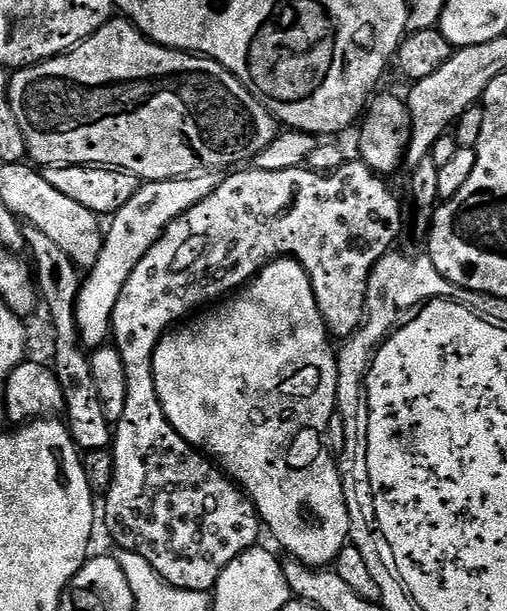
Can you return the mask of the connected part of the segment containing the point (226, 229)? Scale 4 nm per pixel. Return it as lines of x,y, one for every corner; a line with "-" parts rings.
354,159
352,161
350,160
342,165
340,169
335,170
329,178
321,177
319,173
314,173
308,167
288,169
287,171
263,171
256,167
245,167
240,171
230,172
226,176
230,176
226,181
225,178
218,180
215,191
211,191
211,195
207,195
207,199
195,203
195,207
191,207
183,215
179,215
179,219
175,219
165,228
161,237
147,251
147,255
143,255
143,259
139,259
135,271
131,271
123,291
119,295
119,303
115,303
111,341
123,359
123,371
127,371
127,403
123,407
123,415
115,423
115,432
112,434
113,482
109,492
104,494
103,497
103,501
105,501
105,525
109,528
109,533
113,536
113,541
117,544
116,548
118,550
126,549
135,555
143,555
143,559
147,559
147,563
151,563
151,567
155,567
157,574
175,587
187,591
203,591
204,593
212,591
217,585
219,575
223,575
226,567
239,555
243,555
258,544
257,536
263,533
263,522
257,516
257,508
253,506
253,502
249,500
248,496
210,458
194,449
193,446
188,445
171,427
163,407
159,403
159,395
155,391
153,352
156,351
161,338
182,319
188,318
194,311
200,310
202,307
208,306
210,303
216,302
218,299
224,298
226,295
248,285
267,263
265,253
273,253
269,255
292,255
305,268
311,279
317,306
321,312
321,318
325,320
326,329
334,338
348,339
352,337
365,322
365,300
369,290
369,276
375,265
394,248
393,240
401,233
401,201
389,190
389,185
385,182
388,180
384,176
374,173
360,160

